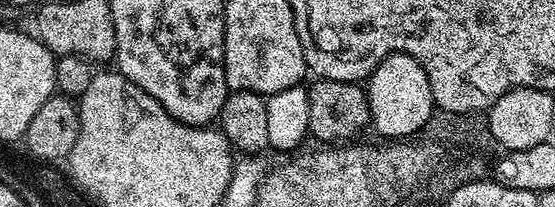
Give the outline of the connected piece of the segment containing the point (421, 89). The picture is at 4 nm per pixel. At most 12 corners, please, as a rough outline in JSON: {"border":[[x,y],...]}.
{"border":[[403,52],[371,71],[370,127],[411,138],[435,108],[422,64]]}

